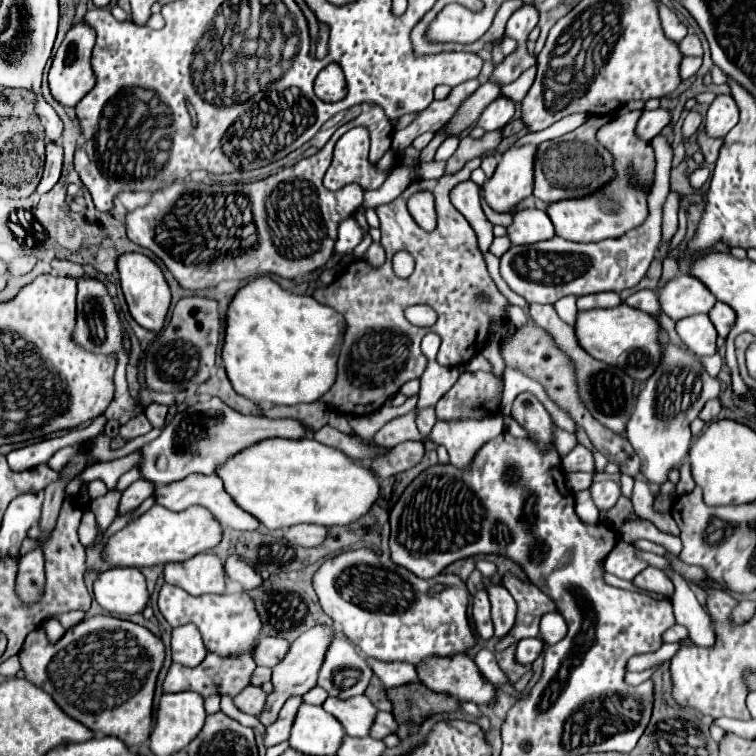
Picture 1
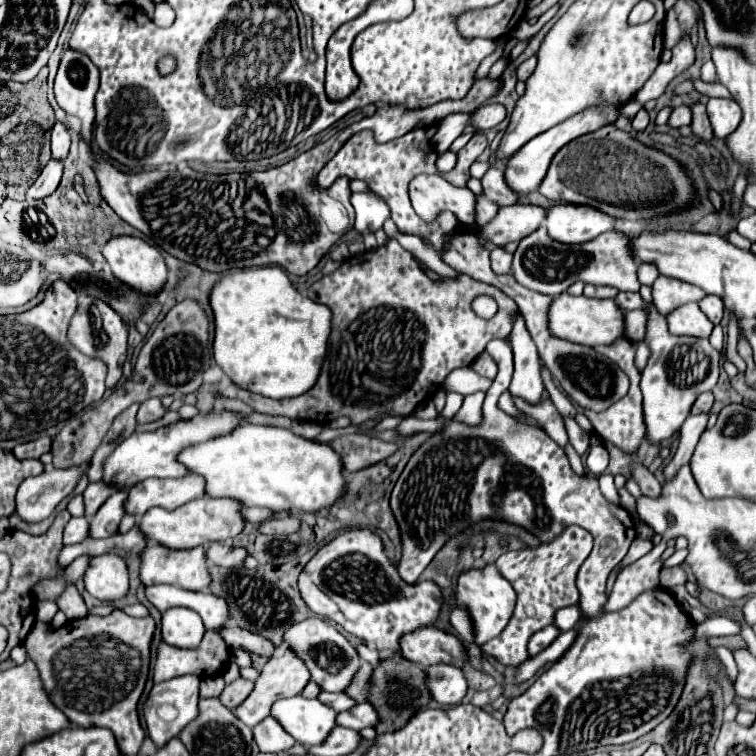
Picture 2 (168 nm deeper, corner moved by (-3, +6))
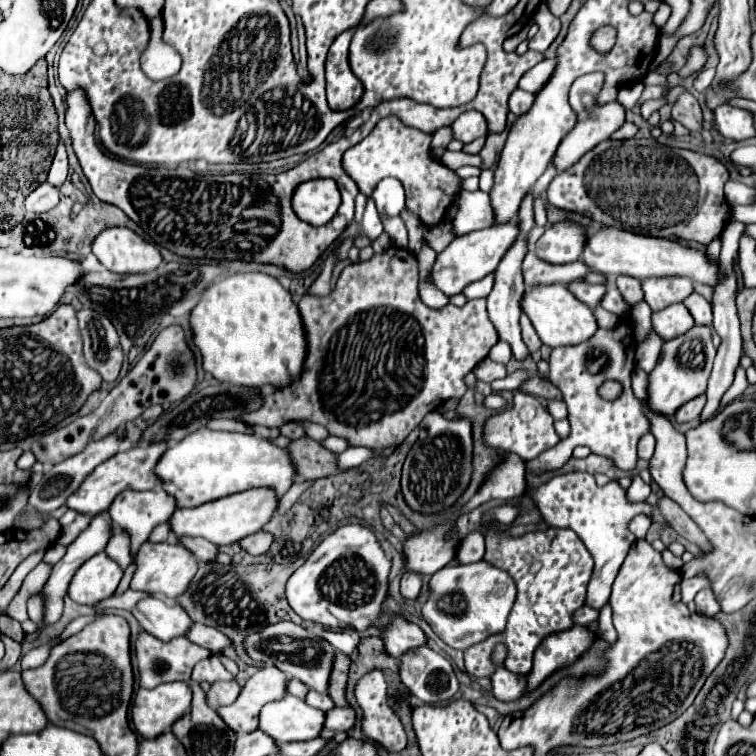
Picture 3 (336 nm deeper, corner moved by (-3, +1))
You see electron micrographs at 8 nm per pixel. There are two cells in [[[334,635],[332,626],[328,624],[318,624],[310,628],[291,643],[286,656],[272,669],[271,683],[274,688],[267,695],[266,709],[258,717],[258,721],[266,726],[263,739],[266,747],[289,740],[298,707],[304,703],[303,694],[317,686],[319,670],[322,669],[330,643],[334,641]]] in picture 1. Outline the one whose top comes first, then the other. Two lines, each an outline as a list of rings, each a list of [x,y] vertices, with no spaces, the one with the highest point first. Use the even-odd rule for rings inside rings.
[[[318,624],[310,630],[303,632],[299,638],[291,643],[286,656],[272,669],[271,683],[274,685],[273,691],[267,695],[266,709],[259,714],[258,721],[268,727],[274,725],[278,718],[280,709],[286,703],[287,698],[295,695],[303,695],[317,686],[319,670],[322,669],[323,659],[330,648],[330,643],[334,641],[333,629],[328,624]]]
[[[295,695],[287,698],[286,703],[280,709],[278,718],[274,725],[266,727],[264,742],[266,747],[272,747],[289,740],[291,726],[295,720],[298,707],[304,703],[303,695]]]

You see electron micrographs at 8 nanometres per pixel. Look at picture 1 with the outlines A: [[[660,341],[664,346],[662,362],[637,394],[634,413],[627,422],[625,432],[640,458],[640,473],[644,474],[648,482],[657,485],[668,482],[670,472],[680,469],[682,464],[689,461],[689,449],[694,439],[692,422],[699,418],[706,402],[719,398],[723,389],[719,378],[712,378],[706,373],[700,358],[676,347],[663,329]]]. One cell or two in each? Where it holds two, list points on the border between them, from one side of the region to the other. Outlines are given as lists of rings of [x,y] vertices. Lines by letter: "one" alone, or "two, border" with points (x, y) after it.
A: one

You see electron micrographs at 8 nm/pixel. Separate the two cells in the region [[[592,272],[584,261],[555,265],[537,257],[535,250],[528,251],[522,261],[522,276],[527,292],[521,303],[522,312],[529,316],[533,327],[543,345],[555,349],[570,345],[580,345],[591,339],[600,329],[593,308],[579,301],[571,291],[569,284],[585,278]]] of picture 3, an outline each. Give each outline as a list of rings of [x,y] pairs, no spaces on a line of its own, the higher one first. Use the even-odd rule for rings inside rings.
[[[529,250],[522,261],[522,276],[527,291],[537,288],[538,285],[569,286],[573,281],[585,278],[591,272],[590,265],[586,265],[581,259],[555,265],[537,257],[535,250]]]
[[[538,285],[537,288],[528,290],[523,297],[521,308],[522,312],[529,316],[542,344],[551,349],[580,345],[591,339],[600,329],[593,308],[579,301],[565,285]]]

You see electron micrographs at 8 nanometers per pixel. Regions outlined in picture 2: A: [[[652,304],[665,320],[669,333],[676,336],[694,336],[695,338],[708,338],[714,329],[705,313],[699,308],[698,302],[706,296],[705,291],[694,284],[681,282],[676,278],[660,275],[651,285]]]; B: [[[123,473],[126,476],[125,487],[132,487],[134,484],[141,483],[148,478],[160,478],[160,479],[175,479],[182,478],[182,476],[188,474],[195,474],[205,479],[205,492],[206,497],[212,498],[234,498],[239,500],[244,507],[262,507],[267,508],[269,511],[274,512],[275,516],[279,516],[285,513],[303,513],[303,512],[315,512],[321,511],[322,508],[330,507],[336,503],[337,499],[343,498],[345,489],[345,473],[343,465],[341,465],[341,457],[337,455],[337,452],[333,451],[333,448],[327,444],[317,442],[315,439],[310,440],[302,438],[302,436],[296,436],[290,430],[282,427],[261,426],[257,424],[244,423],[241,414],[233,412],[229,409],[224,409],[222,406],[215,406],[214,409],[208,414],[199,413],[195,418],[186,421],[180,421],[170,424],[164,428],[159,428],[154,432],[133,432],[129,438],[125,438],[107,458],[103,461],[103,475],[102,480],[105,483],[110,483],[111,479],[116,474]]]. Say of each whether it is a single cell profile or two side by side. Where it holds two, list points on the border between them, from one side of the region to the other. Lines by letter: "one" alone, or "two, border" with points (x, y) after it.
A: two, border (697, 303), (695, 301), (682, 303), (663, 318)
B: two, border (243, 422), (226, 434), (216, 435), (203, 442), (185, 447), (176, 458), (190, 473)

